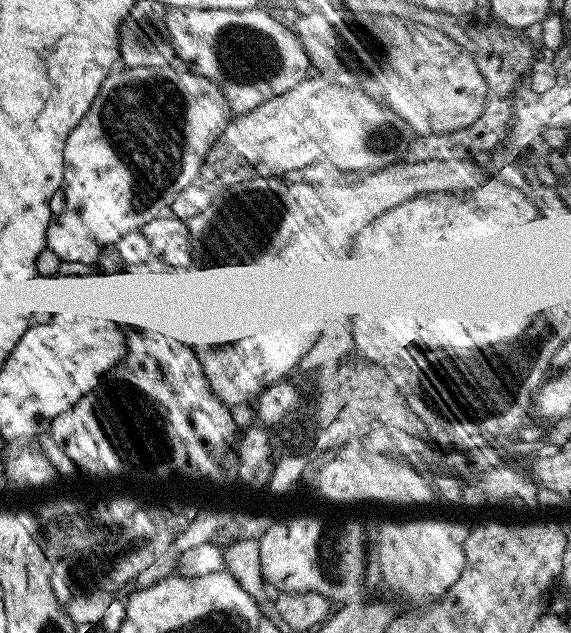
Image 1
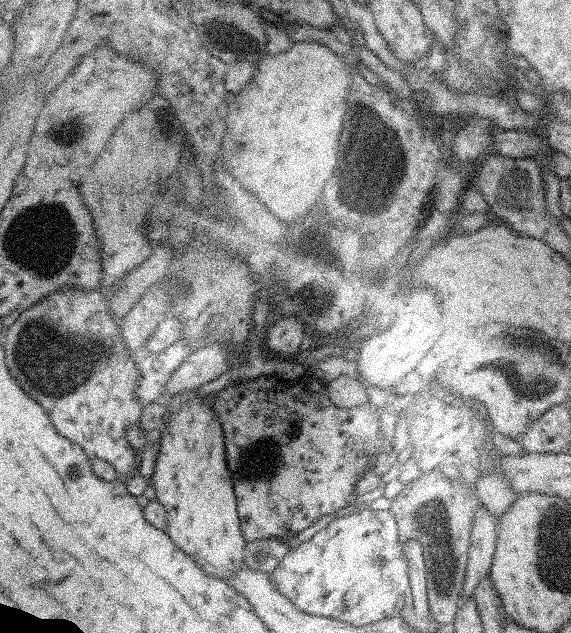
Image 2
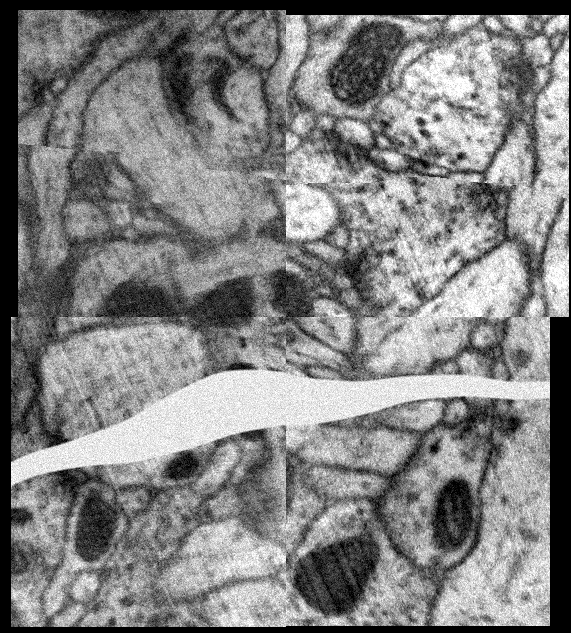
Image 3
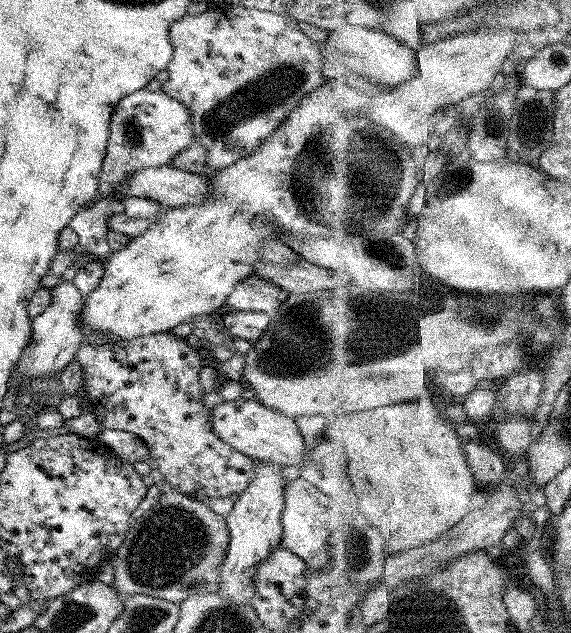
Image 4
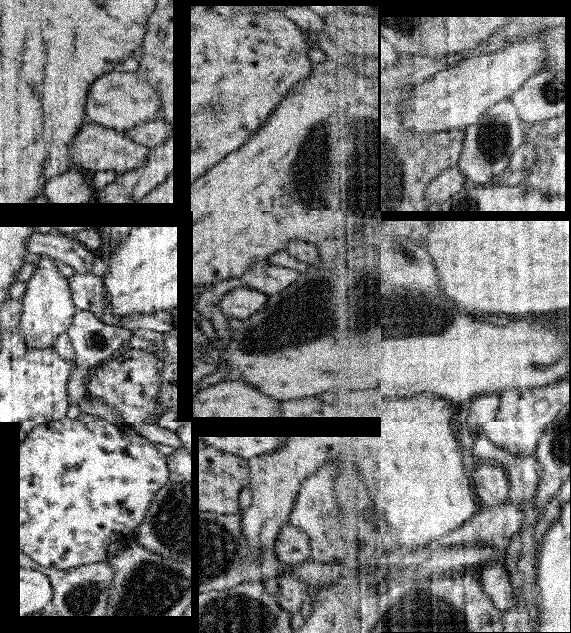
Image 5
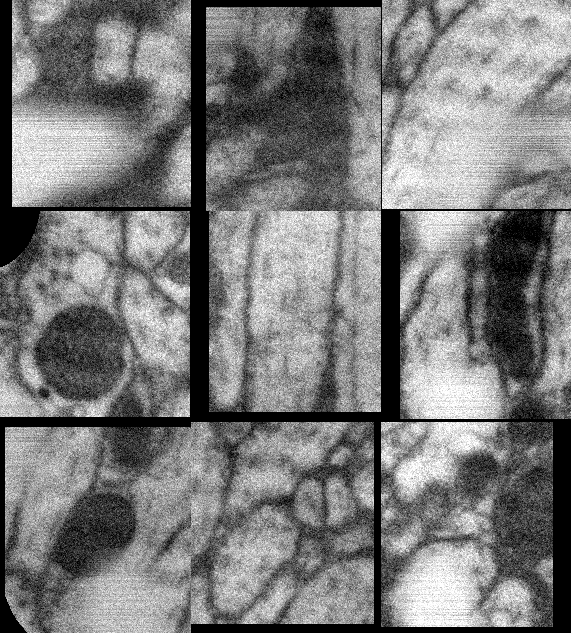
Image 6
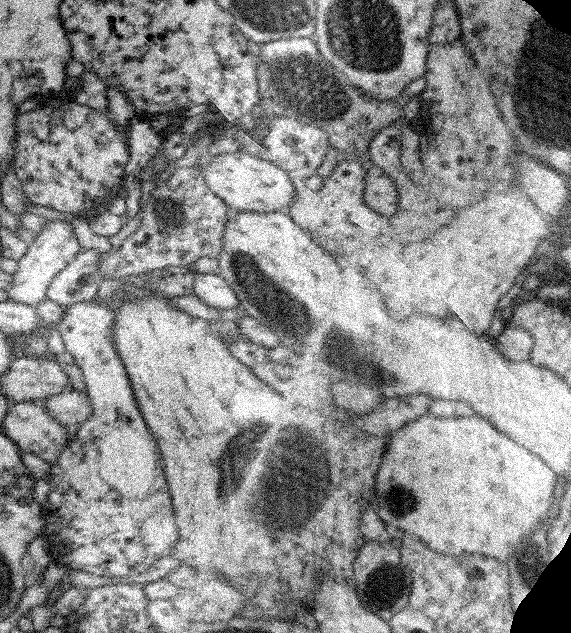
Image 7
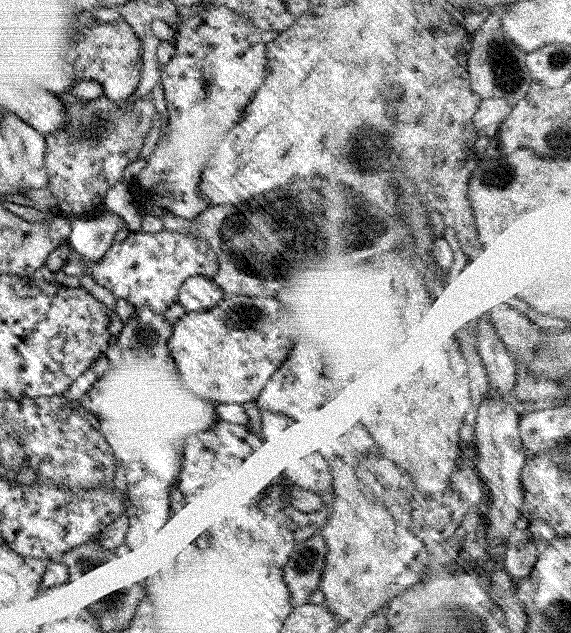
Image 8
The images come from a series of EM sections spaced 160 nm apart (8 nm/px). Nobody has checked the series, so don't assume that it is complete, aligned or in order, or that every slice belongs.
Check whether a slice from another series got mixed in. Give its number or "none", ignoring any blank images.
6

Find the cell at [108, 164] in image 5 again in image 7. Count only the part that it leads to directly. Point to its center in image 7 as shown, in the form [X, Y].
[25, 379]

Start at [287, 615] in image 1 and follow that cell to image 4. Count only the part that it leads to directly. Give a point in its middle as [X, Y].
[280, 584]

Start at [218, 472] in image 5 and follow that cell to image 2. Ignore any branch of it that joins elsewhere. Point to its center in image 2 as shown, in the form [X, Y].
[295, 456]

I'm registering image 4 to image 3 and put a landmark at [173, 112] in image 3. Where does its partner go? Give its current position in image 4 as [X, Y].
[370, 534]

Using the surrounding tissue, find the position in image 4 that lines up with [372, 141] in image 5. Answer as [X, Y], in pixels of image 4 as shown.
[374, 148]

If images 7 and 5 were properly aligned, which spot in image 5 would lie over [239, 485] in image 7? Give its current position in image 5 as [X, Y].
[330, 147]

